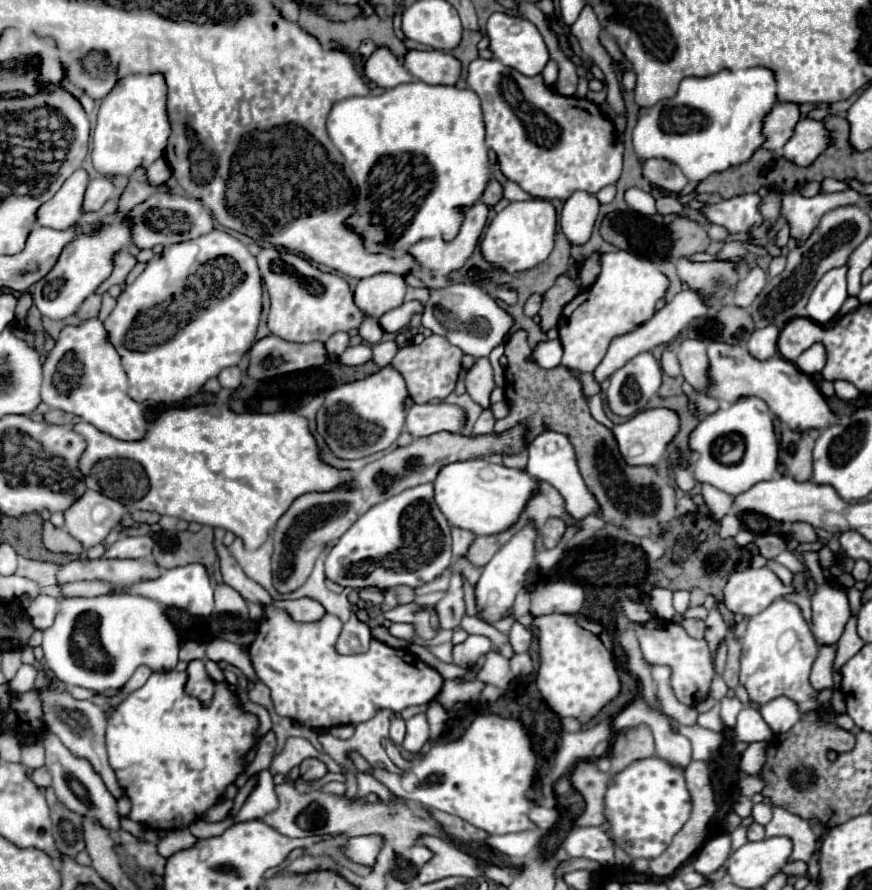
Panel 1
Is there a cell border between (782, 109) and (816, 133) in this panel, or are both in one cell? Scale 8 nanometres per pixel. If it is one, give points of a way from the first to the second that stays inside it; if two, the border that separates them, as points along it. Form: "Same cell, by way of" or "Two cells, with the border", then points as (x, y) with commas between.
Two cells, with the border (781, 153), (783, 145), (785, 145), (786, 140), (790, 139), (790, 136), (793, 134), (794, 128), (797, 126), (797, 123), (801, 118)

